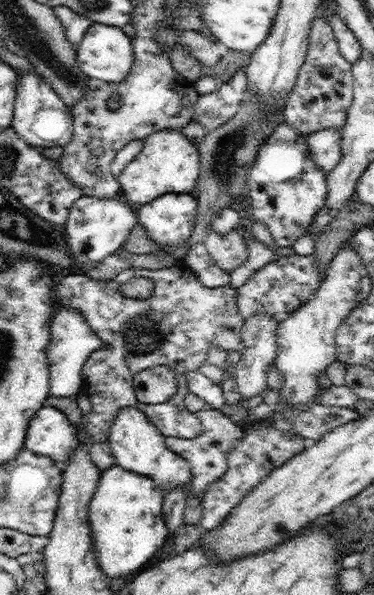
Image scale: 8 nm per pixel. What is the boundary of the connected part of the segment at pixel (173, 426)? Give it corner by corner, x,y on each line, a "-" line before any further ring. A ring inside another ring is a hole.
180,259
171,267
159,270
144,268
130,268
120,271
110,283
94,281
87,273
69,274
54,286
55,297
59,306
69,306
81,310
85,314
85,322
90,329
101,339
103,348
94,351
86,360
82,369
83,387
81,393
85,394
92,403
89,414
83,415
81,423
86,432
90,434
91,443
107,442
113,426
113,420
121,408
131,405
140,405
142,412
149,421
166,437
180,437
195,439
203,434
203,425
199,417
192,411
185,409
184,399
190,392
187,384
187,373
199,370
206,361
209,349
223,347
225,350
237,350
241,353
245,343
241,341
241,329
245,326
245,319
237,311
237,289
231,283
210,288
201,283
201,280
187,267
186,262
-
133,277
146,277
154,281
153,293
147,299
132,298
120,295
117,286
129,281
-
166,365
173,370
177,378
177,393
167,402
156,404
139,404
134,391
134,377
139,371
151,366

